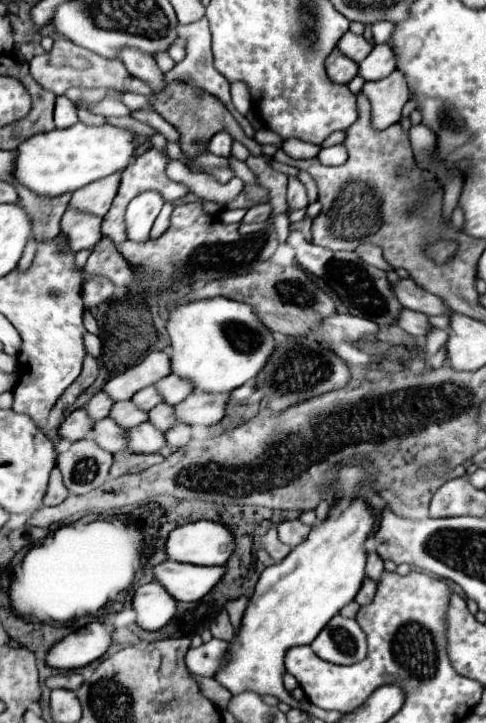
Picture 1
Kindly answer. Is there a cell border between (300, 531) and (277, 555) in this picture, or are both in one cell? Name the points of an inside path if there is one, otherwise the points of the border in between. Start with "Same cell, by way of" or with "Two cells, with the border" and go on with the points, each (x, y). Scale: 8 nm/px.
Two cells, with the border (276, 525), (280, 541), (282, 541), (282, 543), (285, 543), (286, 545), (290, 545), (290, 547), (293, 548)

